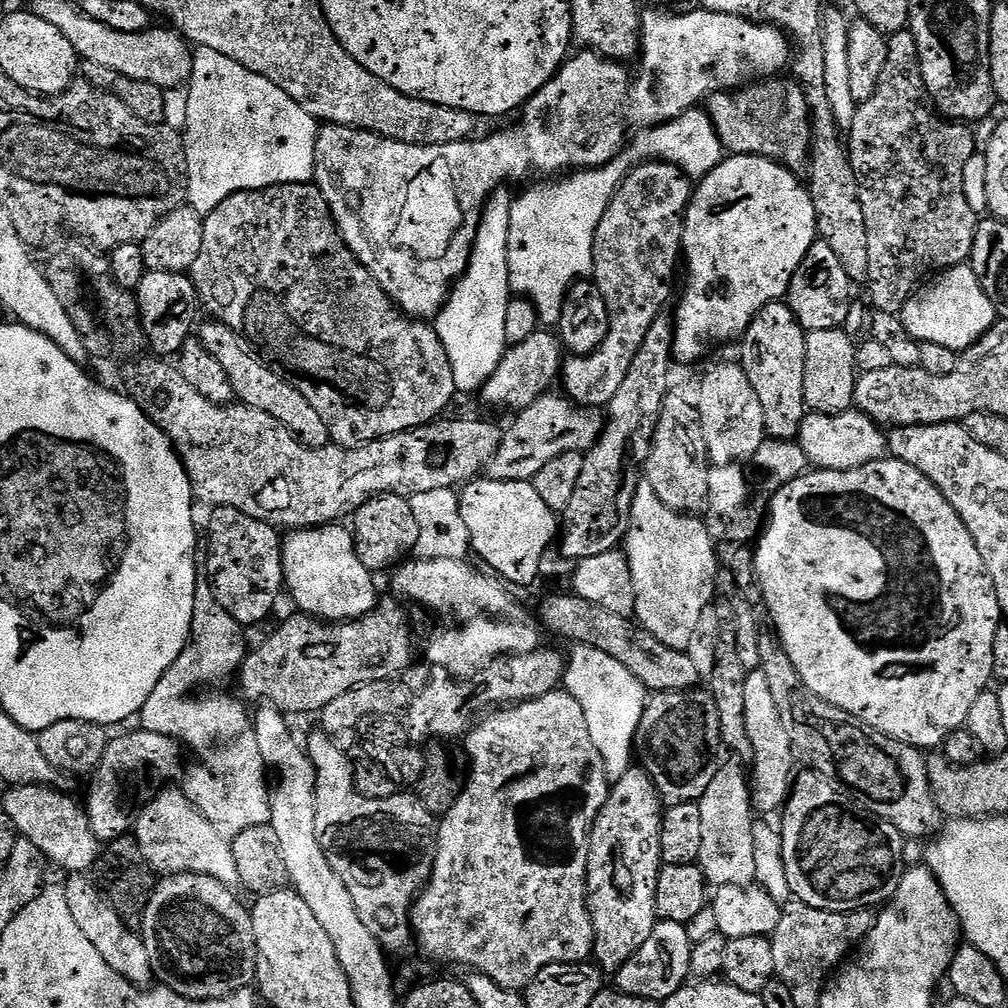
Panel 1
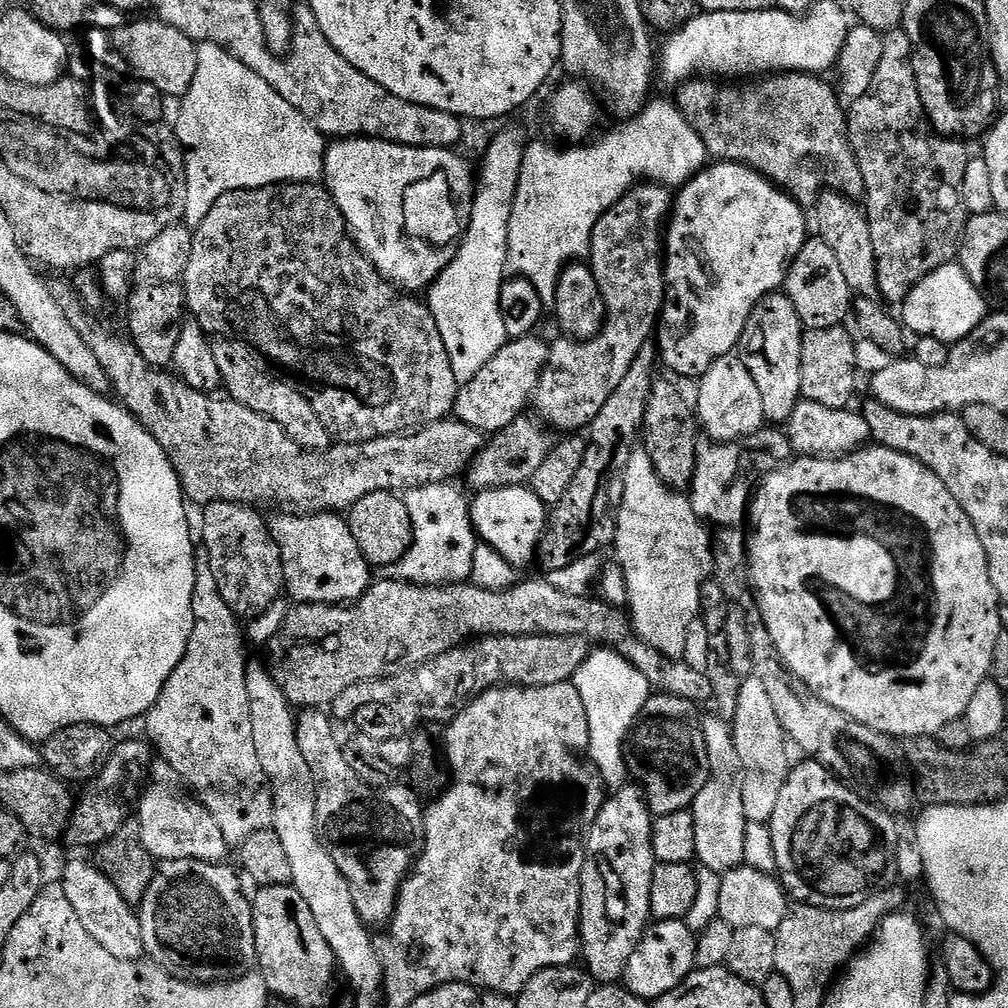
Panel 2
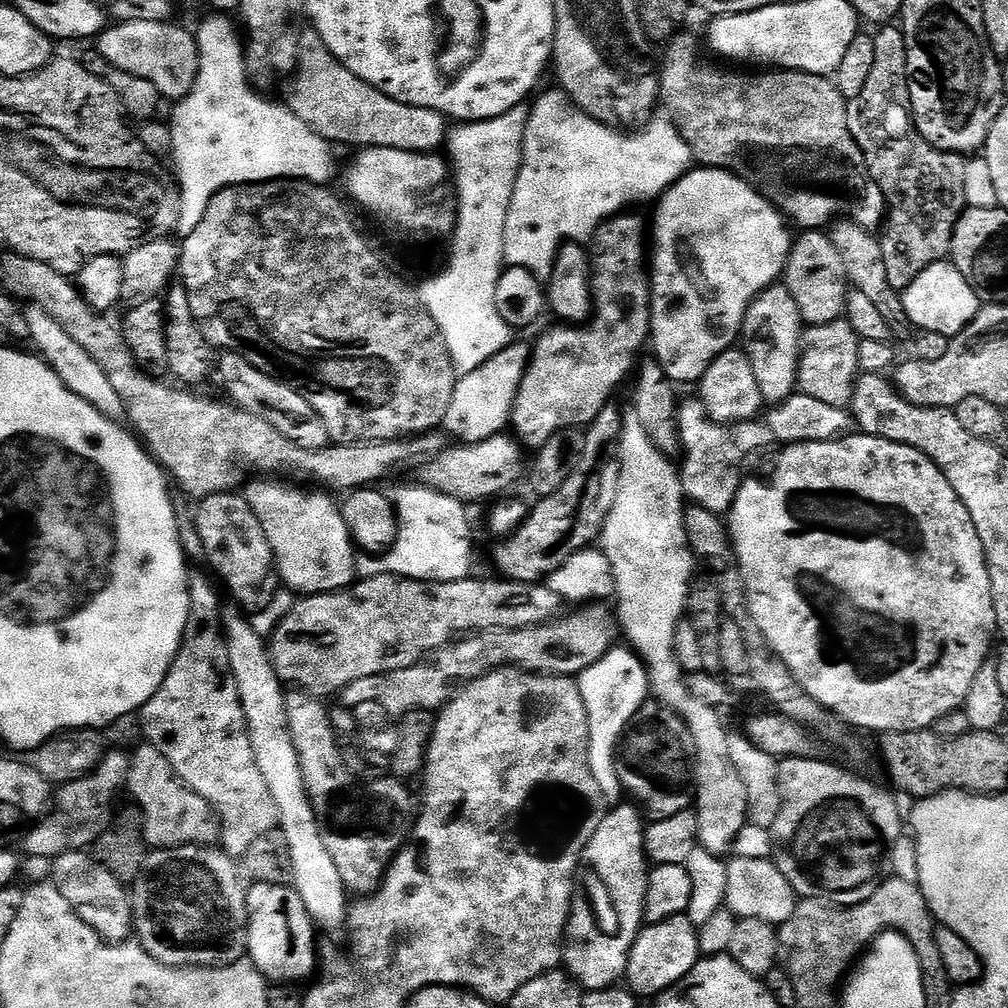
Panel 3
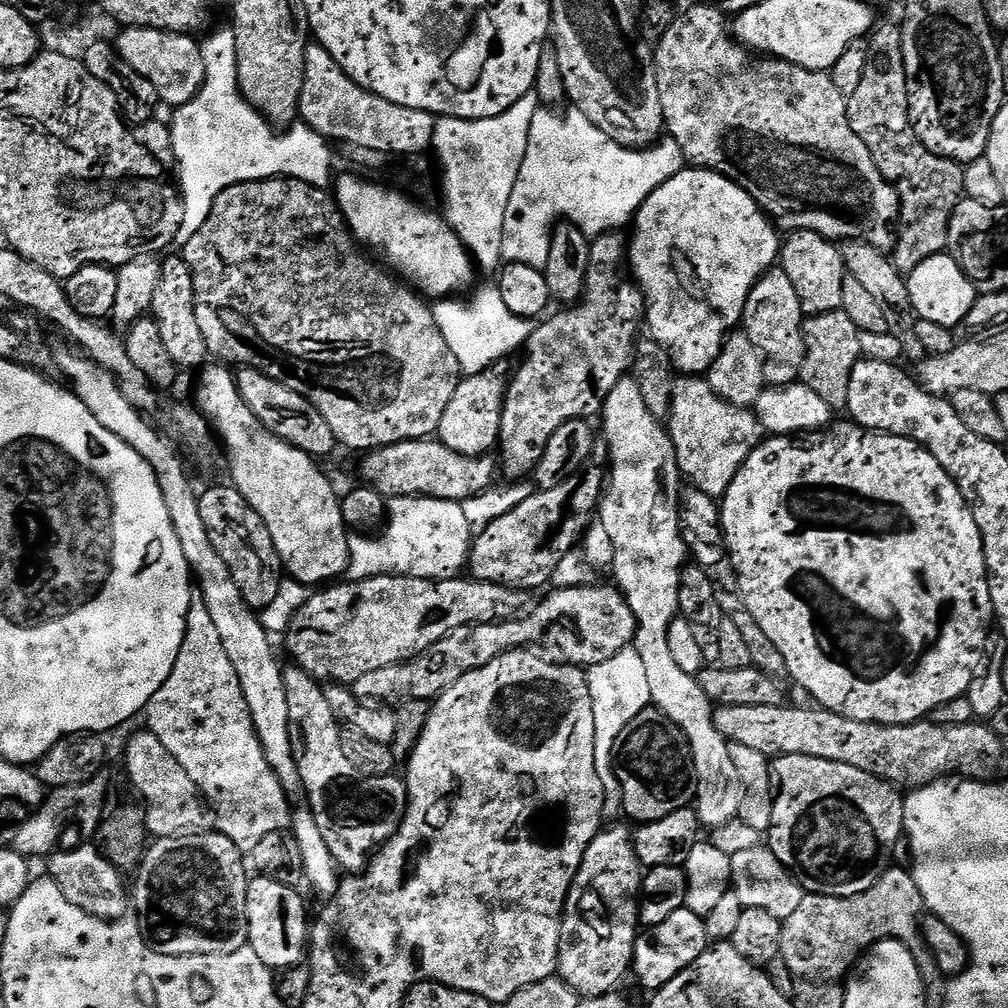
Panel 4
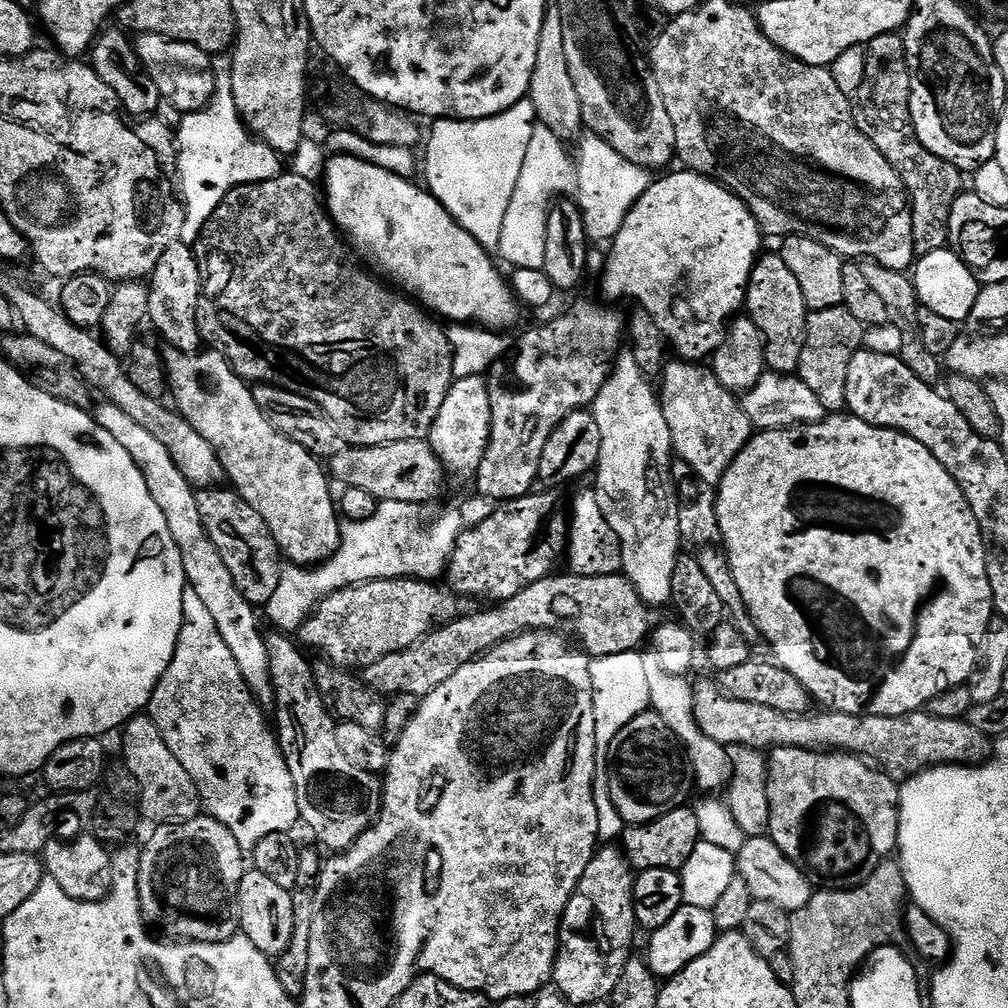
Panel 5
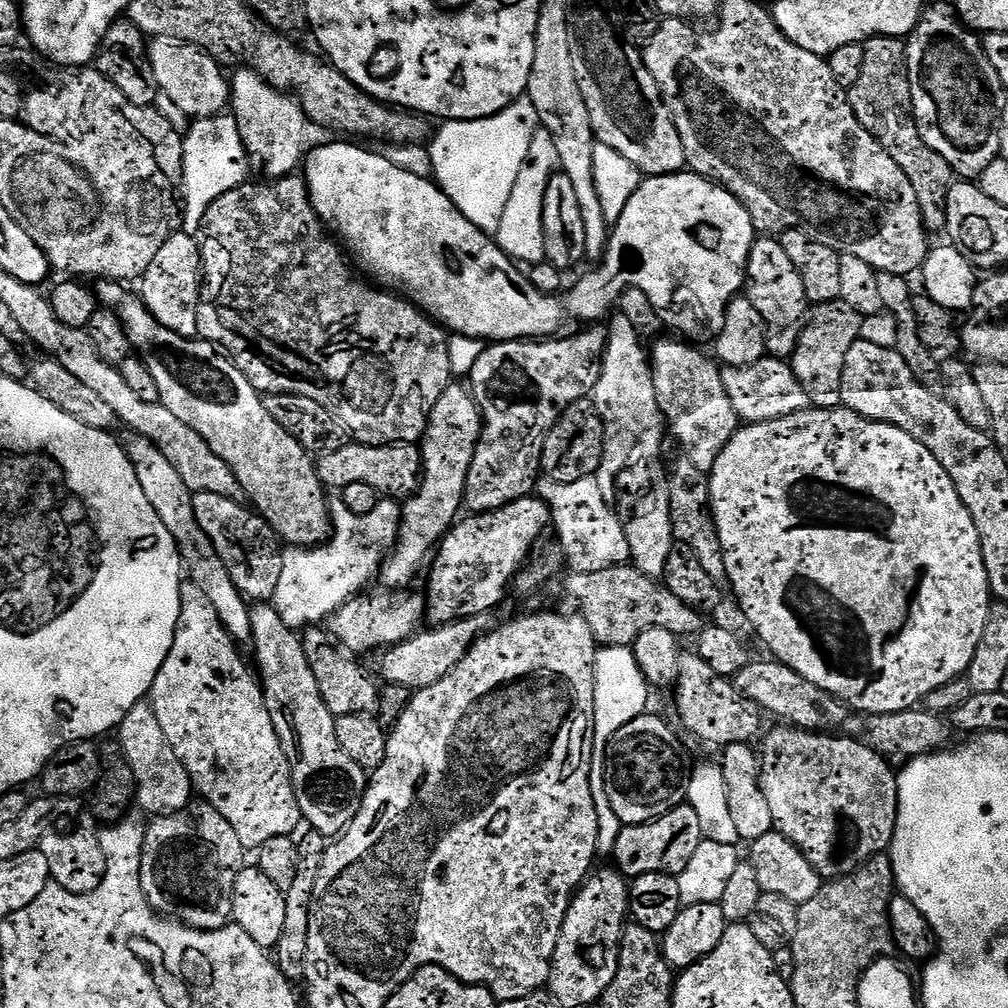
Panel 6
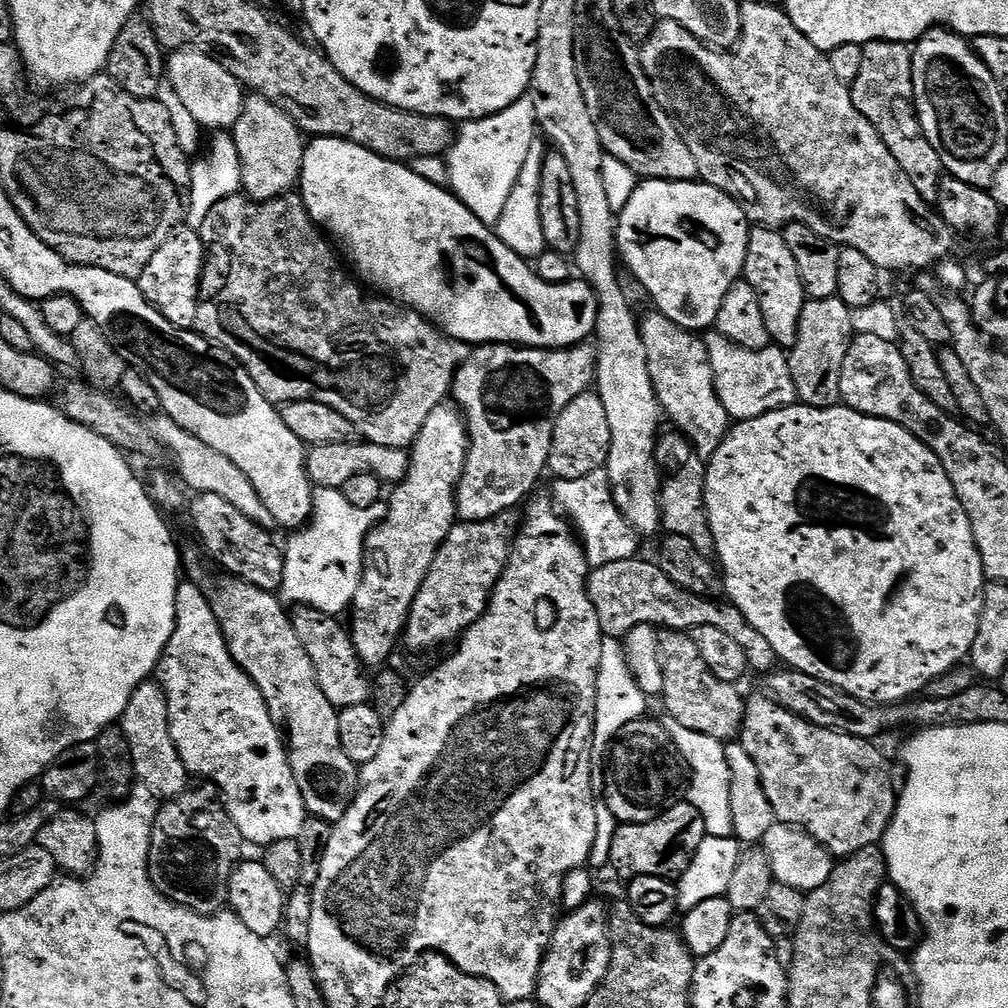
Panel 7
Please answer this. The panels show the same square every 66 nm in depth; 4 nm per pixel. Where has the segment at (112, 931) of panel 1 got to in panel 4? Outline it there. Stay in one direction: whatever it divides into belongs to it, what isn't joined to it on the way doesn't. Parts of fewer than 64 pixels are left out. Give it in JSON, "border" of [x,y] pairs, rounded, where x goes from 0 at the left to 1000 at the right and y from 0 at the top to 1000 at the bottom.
{"border":[[[83,837],[80,841],[67,841],[64,845],[57,843],[52,846],[47,857],[47,868],[58,879],[58,883],[65,887],[65,895],[102,913],[118,913],[128,904],[129,889],[125,881],[123,885],[120,862],[111,858],[98,840],[90,841]]]}

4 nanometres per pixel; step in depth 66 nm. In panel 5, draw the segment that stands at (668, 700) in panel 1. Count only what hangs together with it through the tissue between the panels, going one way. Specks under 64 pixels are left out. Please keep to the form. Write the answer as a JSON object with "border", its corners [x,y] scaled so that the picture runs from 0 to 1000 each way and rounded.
{"border":[[[649,705],[629,712],[603,741],[603,779],[620,818],[644,817],[665,804],[680,801],[688,787],[688,771],[674,732]]]}

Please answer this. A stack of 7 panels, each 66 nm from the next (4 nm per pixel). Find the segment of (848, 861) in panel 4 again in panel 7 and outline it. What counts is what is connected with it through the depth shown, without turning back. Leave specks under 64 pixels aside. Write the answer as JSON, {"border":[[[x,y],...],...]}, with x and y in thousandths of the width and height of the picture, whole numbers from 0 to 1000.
{"border":[[[755,688],[755,690],[742,690],[738,699],[738,719],[734,721],[732,736],[748,752],[748,760],[752,760],[752,768],[756,772],[756,784],[760,784],[760,792],[764,792],[764,800],[768,804],[771,814],[775,817],[787,817],[800,827],[804,827],[813,835],[827,851],[838,851],[851,847],[851,843],[868,841],[876,834],[879,823],[889,807],[889,795],[891,793],[891,778],[885,775],[885,762],[881,759],[881,754],[868,741],[866,735],[856,734],[850,730],[844,730],[838,726],[828,726],[822,722],[816,722],[811,718],[805,718],[802,714],[797,714],[792,708],[780,704],[770,697],[765,690]]]}

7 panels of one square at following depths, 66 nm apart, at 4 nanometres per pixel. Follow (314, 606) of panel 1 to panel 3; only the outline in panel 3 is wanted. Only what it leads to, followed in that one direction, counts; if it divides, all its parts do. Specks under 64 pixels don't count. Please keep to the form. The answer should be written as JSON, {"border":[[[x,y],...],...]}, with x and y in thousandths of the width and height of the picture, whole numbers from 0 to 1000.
{"border":[[[278,474],[251,476],[254,477],[247,479],[240,491],[256,518],[260,518],[260,526],[264,526],[281,582],[294,589],[311,591],[335,587],[351,578],[355,571],[355,545],[339,514],[337,500],[320,487],[305,488],[302,485],[305,483]]]}

